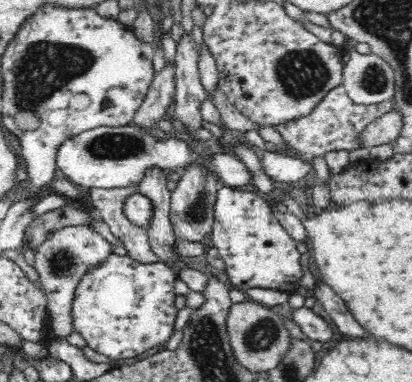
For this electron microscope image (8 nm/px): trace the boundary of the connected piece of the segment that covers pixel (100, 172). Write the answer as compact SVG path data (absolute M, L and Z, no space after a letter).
M137 125L121 127L100 126L94 131L74 134L57 149L55 163L70 182L89 188L128 188L142 183L149 169L161 169L170 175L178 170L188 171L198 167L205 173L215 176L220 185L242 189L253 184L253 174L238 156L226 152L203 155L188 146L188 142L159 132L148 132Z

